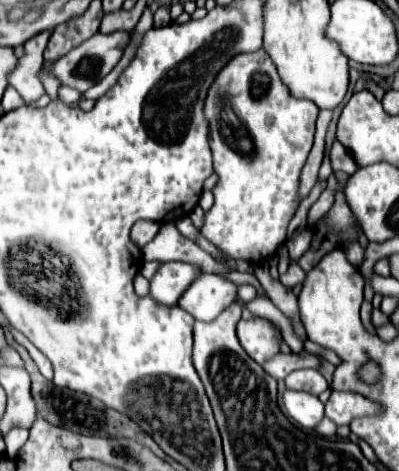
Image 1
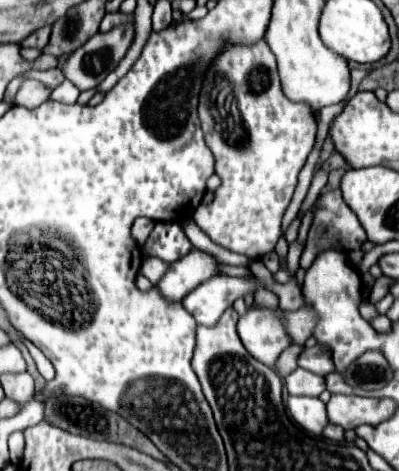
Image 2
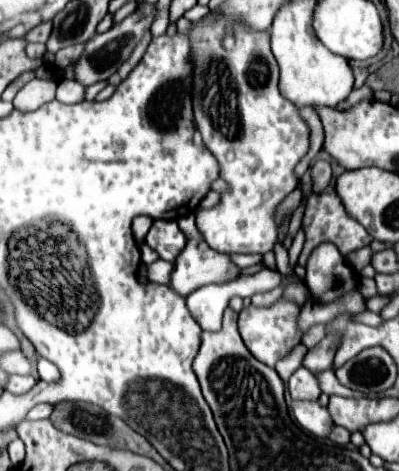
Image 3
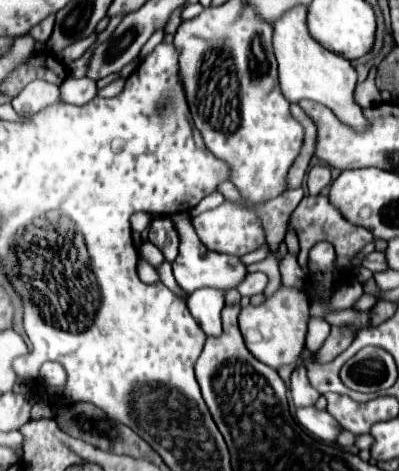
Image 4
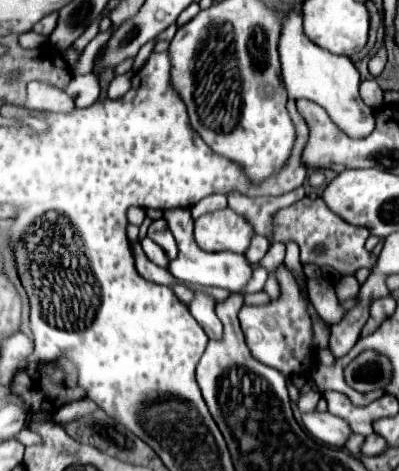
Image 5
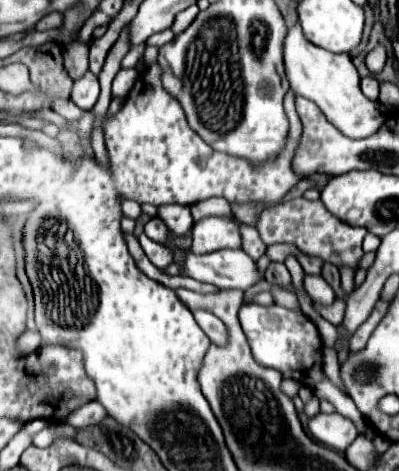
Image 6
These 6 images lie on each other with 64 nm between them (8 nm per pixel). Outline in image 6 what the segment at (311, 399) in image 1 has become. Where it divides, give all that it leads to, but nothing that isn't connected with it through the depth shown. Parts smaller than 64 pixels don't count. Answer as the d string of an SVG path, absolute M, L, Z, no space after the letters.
M318 414L308 418L308 430L318 442L338 452L344 452L358 434L356 426L340 414Z

